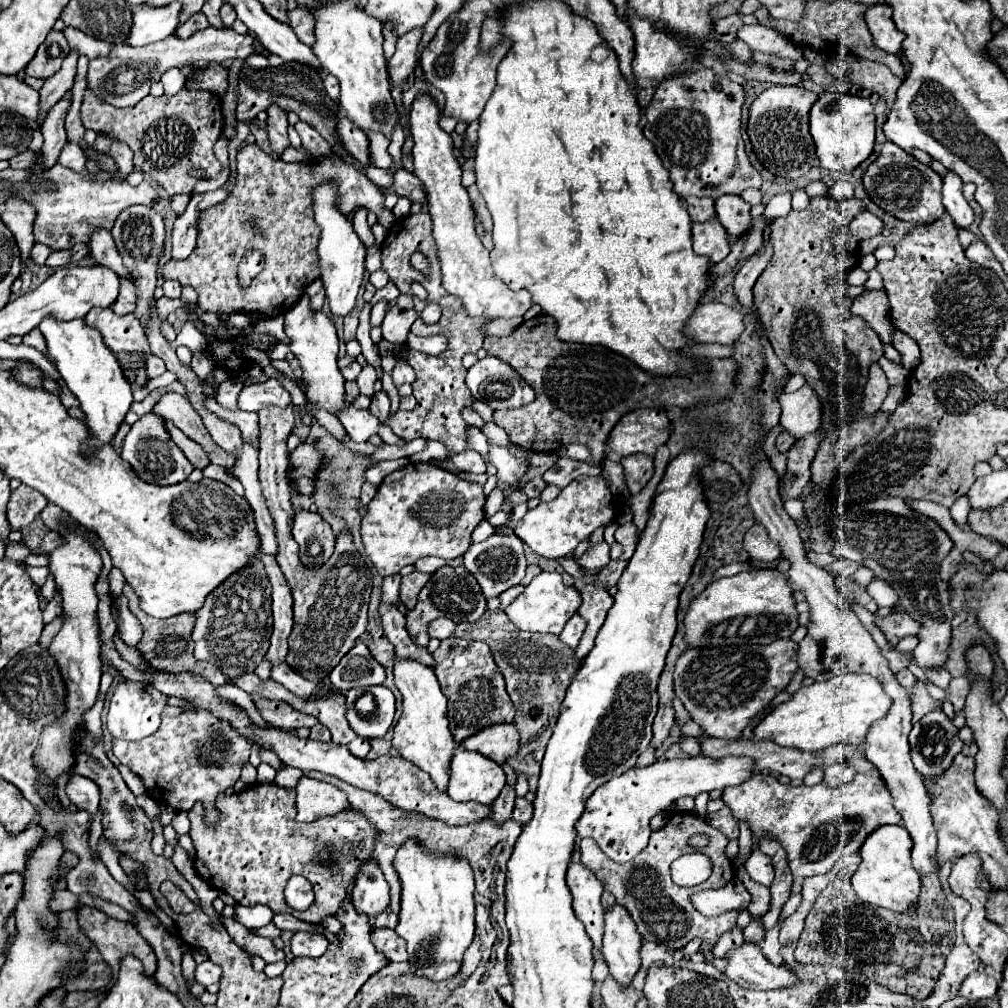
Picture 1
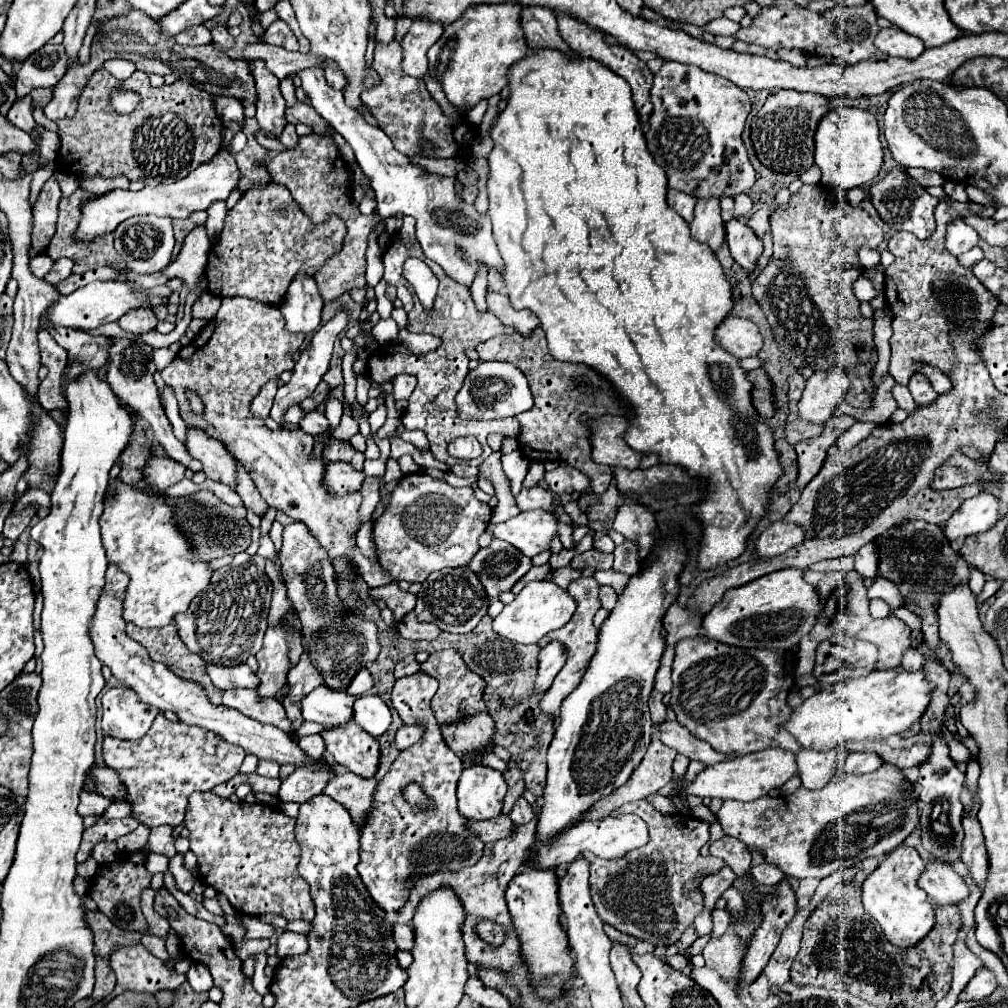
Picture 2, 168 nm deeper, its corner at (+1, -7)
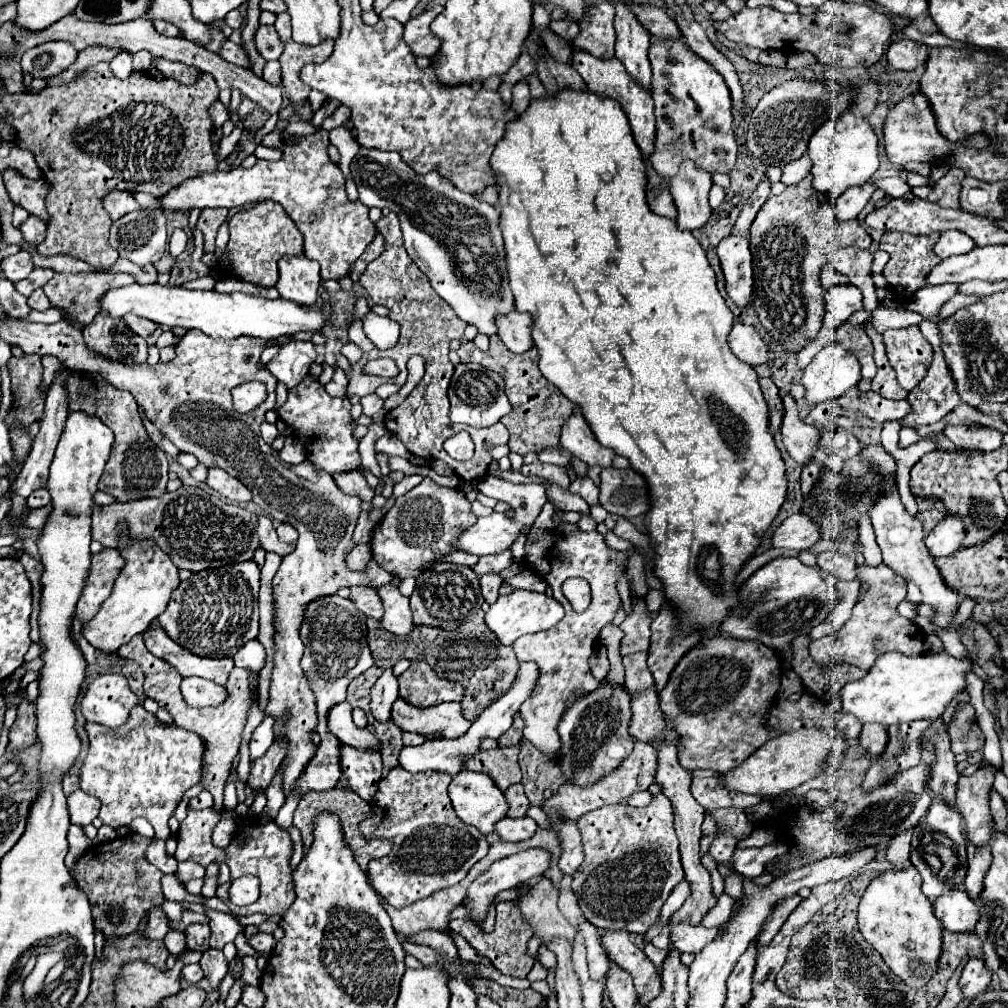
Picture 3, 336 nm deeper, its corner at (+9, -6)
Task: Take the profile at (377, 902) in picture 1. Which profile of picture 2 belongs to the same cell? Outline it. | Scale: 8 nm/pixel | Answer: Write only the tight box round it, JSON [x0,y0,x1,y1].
[358,671,484,913]

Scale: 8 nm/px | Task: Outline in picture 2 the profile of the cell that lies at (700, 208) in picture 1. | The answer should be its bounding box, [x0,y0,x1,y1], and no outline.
[668,189,696,223]

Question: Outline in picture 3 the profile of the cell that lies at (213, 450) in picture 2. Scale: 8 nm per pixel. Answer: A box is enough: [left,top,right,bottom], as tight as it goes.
[206,468,252,502]

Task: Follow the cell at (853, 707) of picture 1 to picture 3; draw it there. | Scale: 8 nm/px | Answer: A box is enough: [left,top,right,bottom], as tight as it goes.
[842,650,974,726]

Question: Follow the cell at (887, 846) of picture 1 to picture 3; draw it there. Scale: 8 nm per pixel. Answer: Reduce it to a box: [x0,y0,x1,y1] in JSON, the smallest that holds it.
[858,866,942,988]

